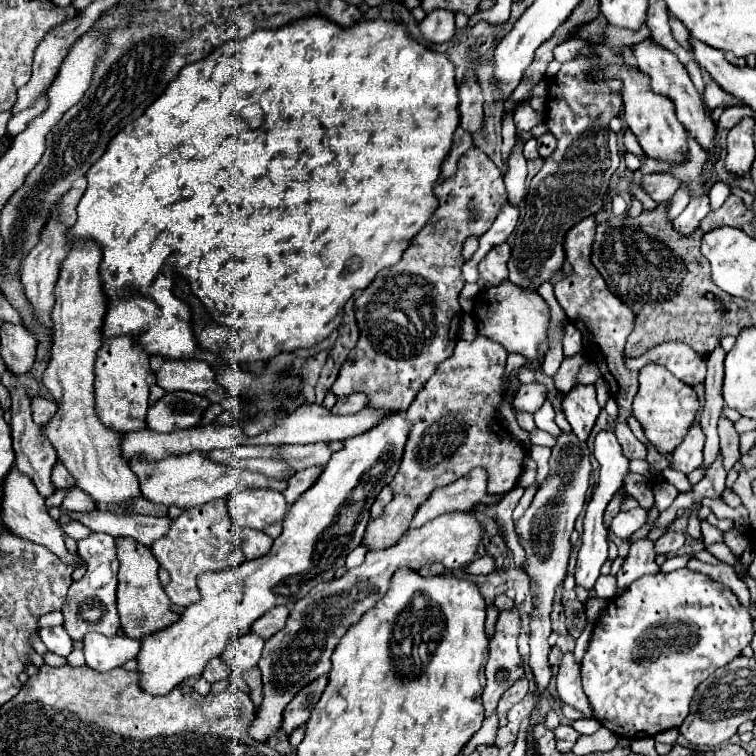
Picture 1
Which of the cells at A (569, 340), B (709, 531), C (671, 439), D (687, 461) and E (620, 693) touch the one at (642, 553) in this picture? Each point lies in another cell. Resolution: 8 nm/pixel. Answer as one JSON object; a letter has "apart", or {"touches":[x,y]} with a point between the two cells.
{"A":"apart","B":"apart","C":"apart","D":"apart","E":{"touches":[636,579]}}

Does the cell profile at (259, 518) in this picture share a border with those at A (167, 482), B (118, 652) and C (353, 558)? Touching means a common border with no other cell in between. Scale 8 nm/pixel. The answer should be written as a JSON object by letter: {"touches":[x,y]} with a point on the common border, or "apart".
{"A":{"touches":[255,488]},"B":"apart","C":"apart"}

